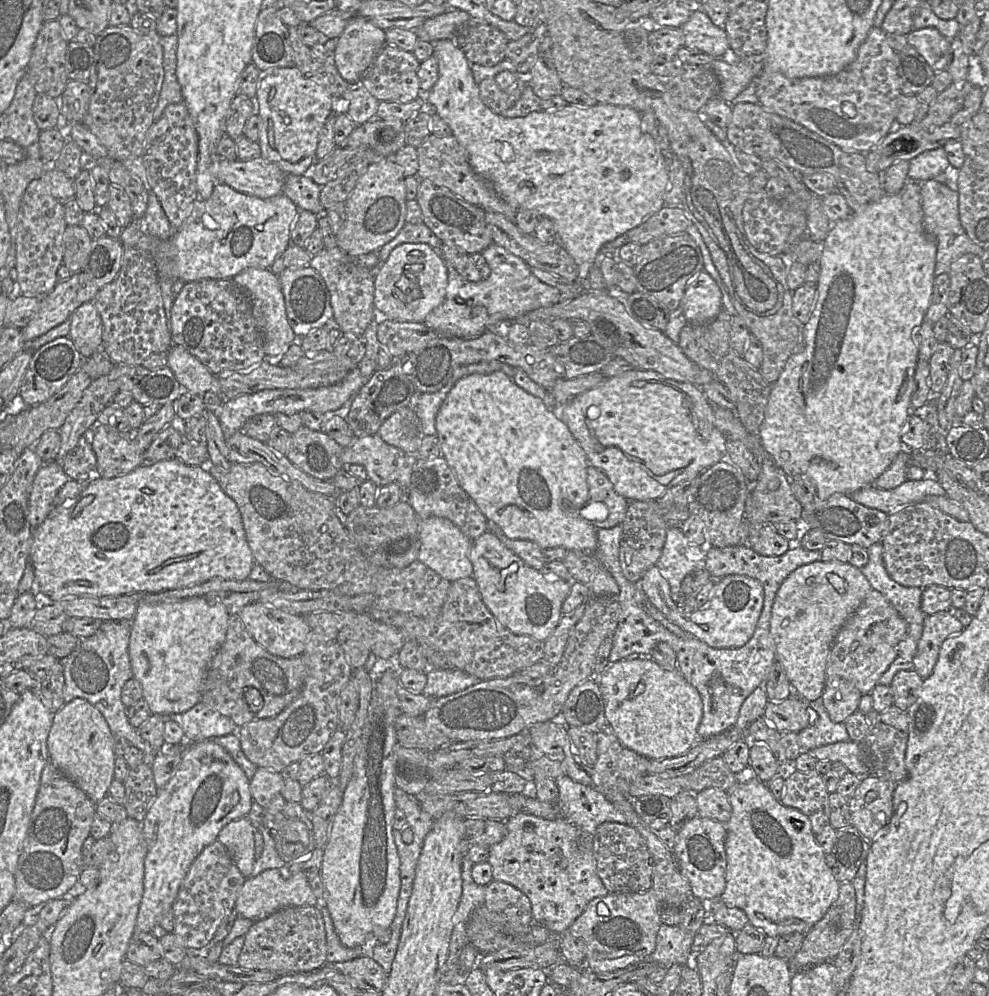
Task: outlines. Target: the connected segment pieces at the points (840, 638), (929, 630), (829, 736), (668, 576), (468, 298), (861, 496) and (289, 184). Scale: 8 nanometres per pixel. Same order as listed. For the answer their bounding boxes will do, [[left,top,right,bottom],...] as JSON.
[[825,589,906,695],[913,610,963,679],[797,698,850,752],[656,526,707,612],[424,243,562,339],[850,475,946,515],[282,174,327,220]]

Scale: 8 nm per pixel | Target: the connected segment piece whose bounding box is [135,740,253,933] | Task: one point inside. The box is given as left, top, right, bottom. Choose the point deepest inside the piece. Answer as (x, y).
(208, 790)

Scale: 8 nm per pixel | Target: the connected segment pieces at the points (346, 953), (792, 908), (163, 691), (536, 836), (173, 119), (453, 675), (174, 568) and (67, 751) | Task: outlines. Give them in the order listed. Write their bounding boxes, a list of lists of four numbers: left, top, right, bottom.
[[317,892,379,964],[719,768,840,937],[129,595,228,714],[487,812,610,936],[142,104,198,230],[423,668,479,699],[29,457,255,603],[47,698,114,803]]

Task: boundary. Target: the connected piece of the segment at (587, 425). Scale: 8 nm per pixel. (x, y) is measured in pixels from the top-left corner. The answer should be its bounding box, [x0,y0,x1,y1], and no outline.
[557,369,728,501]

